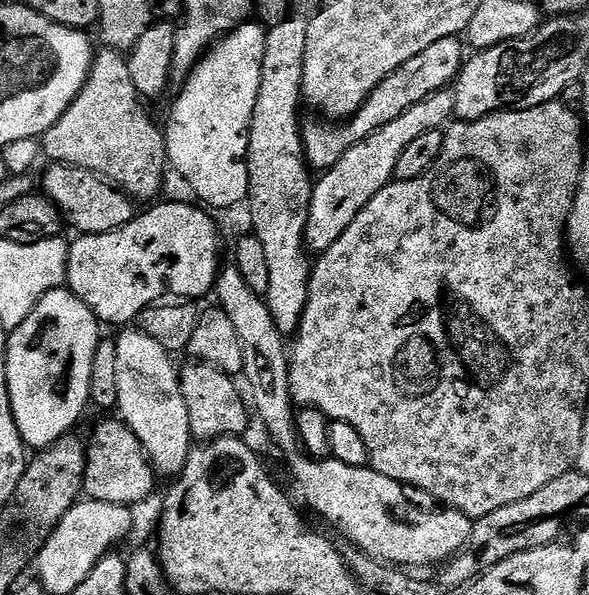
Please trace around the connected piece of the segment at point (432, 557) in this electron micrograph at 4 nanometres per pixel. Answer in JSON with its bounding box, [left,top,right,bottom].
[215,265,473,567]

